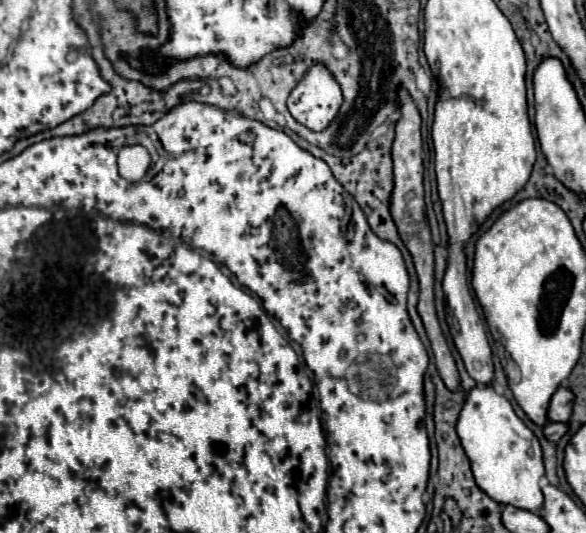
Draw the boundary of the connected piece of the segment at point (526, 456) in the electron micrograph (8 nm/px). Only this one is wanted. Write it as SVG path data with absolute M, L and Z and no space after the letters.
M476 385L464 403L456 425L462 447L472 463L472 473L482 491L502 505L514 505L526 511L542 509L540 479L544 477L542 447L536 435L514 413L510 401L490 385Z

